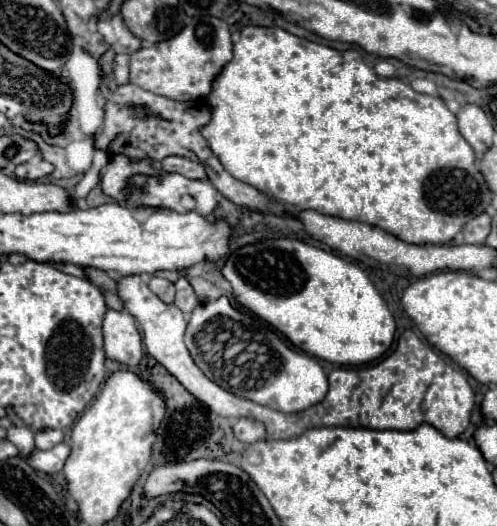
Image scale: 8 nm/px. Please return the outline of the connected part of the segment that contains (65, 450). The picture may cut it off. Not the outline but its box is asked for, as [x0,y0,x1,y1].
[26,443,70,475]

